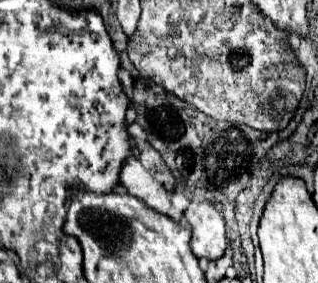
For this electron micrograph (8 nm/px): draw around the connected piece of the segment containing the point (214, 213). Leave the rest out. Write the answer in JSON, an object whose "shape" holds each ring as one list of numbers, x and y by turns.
{"shape":[[192,201,184,211,180,223,192,233,192,253,202,259,220,259,226,249,224,217,210,201]]}

